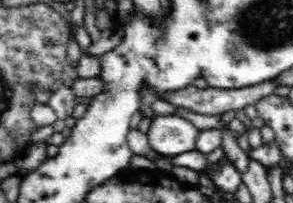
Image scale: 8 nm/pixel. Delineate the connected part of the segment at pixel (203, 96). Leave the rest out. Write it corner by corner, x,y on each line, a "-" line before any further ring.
268,80
258,85
238,89
206,88
195,86
178,89
177,92
164,93
165,101
174,107
185,108
202,115
226,113
230,110
243,111
247,105
258,105
261,97
274,93
274,82

